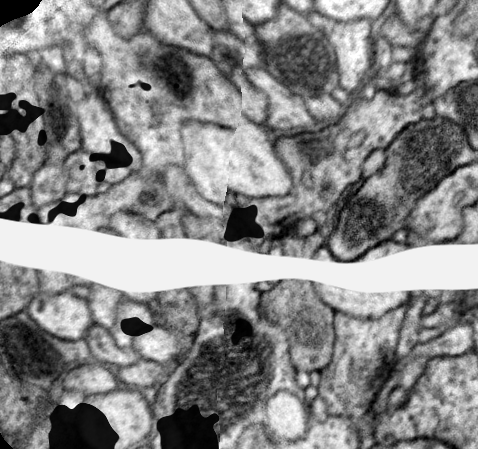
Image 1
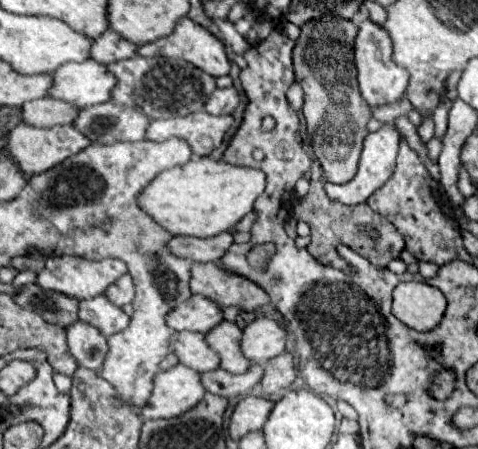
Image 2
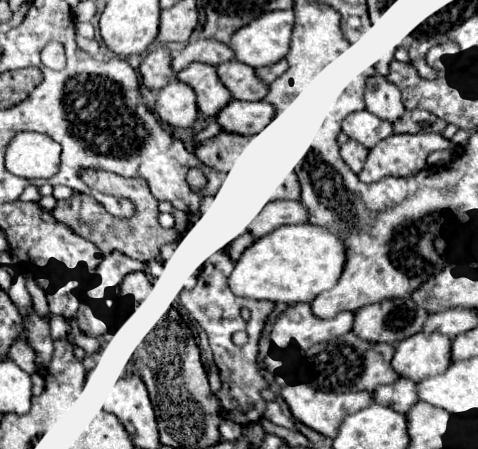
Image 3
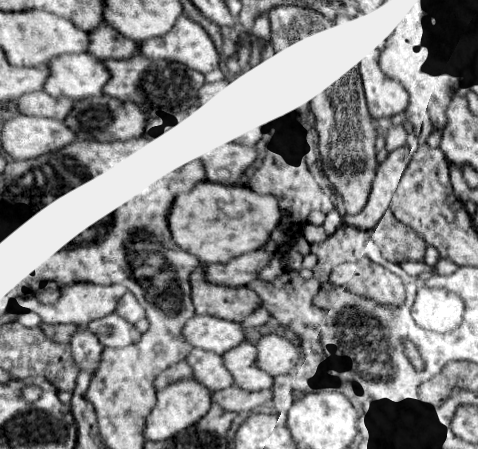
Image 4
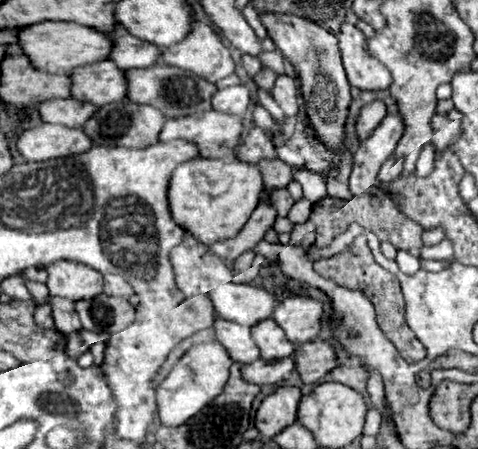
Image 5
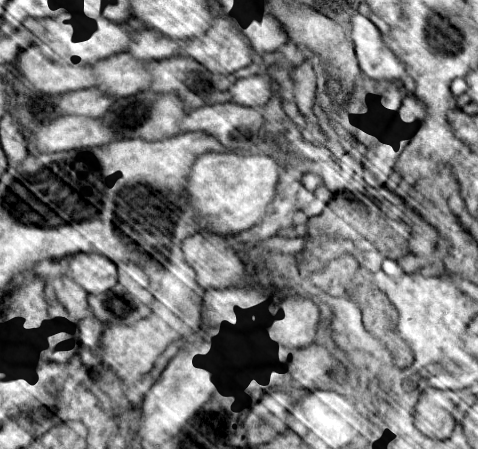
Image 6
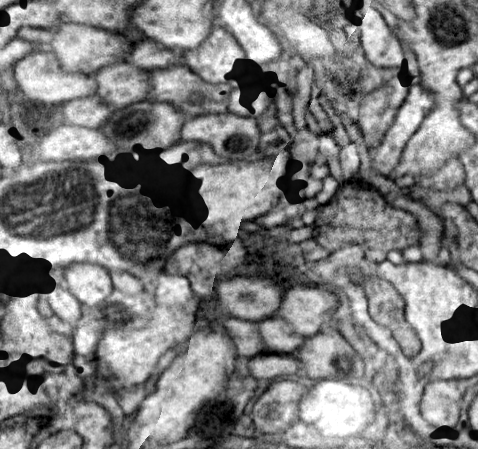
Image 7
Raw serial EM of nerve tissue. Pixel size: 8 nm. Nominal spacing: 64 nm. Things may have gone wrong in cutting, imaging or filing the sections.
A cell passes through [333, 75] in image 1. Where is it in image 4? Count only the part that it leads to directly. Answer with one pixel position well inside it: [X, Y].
[161, 88]

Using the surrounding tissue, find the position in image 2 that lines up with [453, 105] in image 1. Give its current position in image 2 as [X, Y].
[307, 8]

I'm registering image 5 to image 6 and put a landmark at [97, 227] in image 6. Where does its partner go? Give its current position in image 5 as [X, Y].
[83, 234]

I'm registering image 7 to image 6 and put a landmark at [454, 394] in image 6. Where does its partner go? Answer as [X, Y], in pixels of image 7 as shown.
[460, 384]

